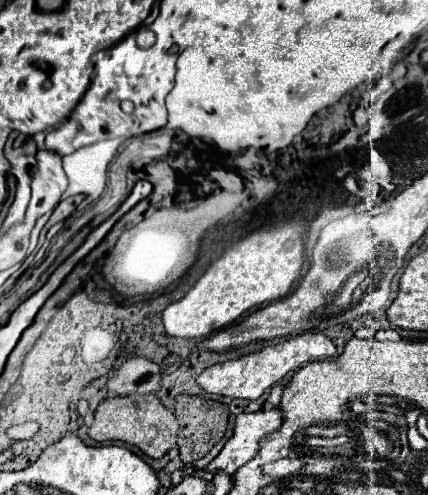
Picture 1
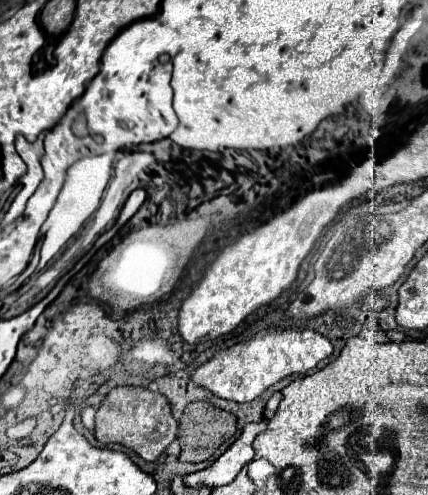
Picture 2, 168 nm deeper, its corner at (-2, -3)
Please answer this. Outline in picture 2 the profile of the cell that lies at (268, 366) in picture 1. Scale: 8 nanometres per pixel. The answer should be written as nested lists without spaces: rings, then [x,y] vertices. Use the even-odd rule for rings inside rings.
[[[268,328],[260,330],[256,336],[240,344],[234,344],[214,354],[208,362],[198,366],[190,378],[218,398],[234,402],[252,402],[278,380],[290,374],[306,374],[330,354],[332,344],[312,328]]]

